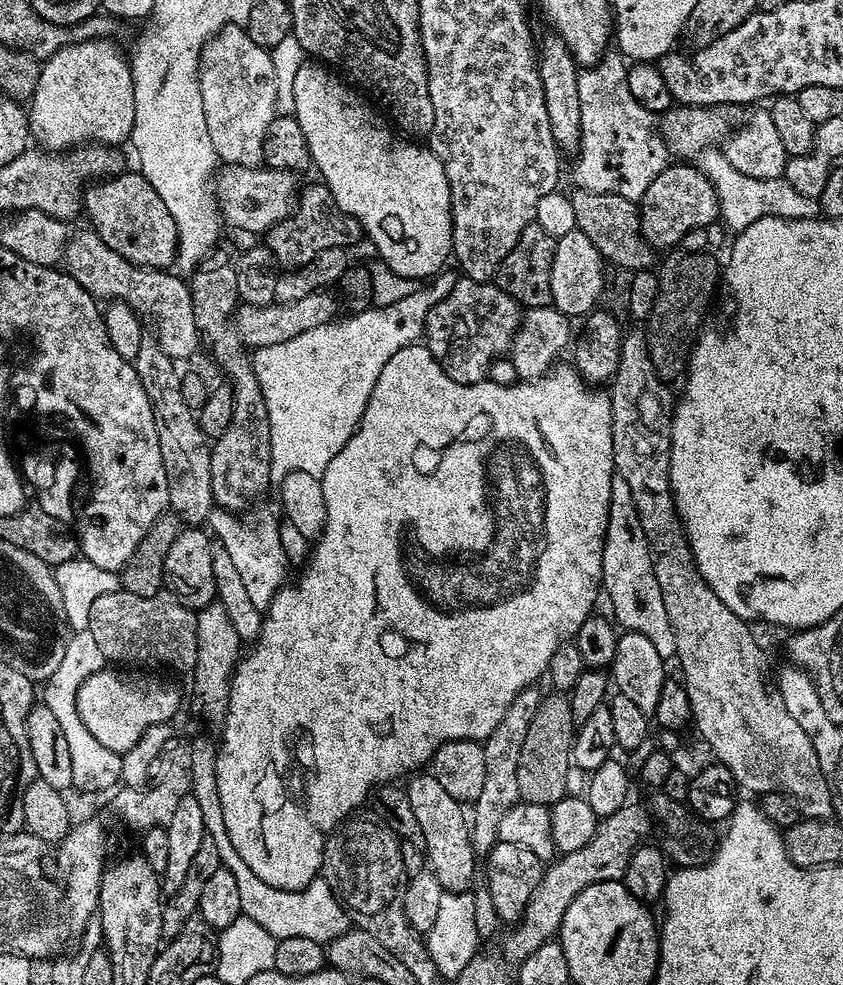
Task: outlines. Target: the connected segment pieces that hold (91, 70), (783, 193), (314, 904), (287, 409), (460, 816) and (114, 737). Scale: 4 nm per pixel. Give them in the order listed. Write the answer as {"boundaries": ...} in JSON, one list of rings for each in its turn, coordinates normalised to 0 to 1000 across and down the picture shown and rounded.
{"boundaries":[[[[128,39],[93,41],[70,49],[49,64],[45,87],[32,111],[37,141],[49,151],[75,154],[107,145],[142,148],[155,139],[159,128],[157,67],[148,54],[146,57],[133,44]]],[[[841,152],[830,155],[828,171],[834,175],[841,185],[847,189],[852,209],[854,210],[853,222],[859,223],[861,230],[868,238],[877,238],[880,234],[893,230],[900,223],[919,221],[923,223],[966,223],[970,219],[970,204],[947,197],[929,181],[923,183],[905,183],[890,181],[871,173],[866,164],[861,164],[858,153]]],[[[273,847],[261,849],[259,871],[263,880],[273,883],[273,887],[278,887],[278,892],[282,895],[282,909],[287,915],[288,929],[306,936],[329,954],[368,952],[372,956],[388,959],[390,955],[410,948],[415,943],[414,927],[383,891],[370,893],[353,904],[330,904],[325,899],[316,899],[316,895],[311,895],[306,887],[301,887],[301,883],[297,883],[297,879],[292,879],[292,875],[282,871],[282,863],[273,859]]],[[[535,272],[523,273],[508,287],[496,290],[489,298],[484,298],[480,303],[476,303],[474,307],[458,311],[439,311],[425,318],[416,318],[413,323],[401,323],[391,328],[374,332],[370,335],[363,335],[363,339],[358,339],[353,344],[344,349],[333,349],[330,353],[305,353],[298,358],[299,375],[304,378],[306,384],[306,392],[311,392],[311,404],[316,404],[316,416],[320,420],[320,457],[323,458],[323,481],[324,484],[331,485],[344,481],[349,477],[358,477],[358,481],[368,481],[376,485],[384,482],[387,473],[391,473],[391,465],[396,465],[396,461],[401,461],[401,457],[406,457],[406,453],[410,453],[413,446],[422,440],[422,435],[427,431],[427,426],[432,423],[432,417],[437,411],[439,400],[444,396],[444,390],[448,386],[453,375],[458,372],[458,368],[463,365],[472,357],[482,351],[495,348],[503,338],[504,325],[509,321],[510,315],[529,303],[539,290],[546,283],[542,273]]],[[[508,782],[485,787],[482,803],[486,810],[486,822],[491,822],[496,839],[501,843],[501,861],[505,866],[507,880],[515,887],[515,891],[520,891],[528,906],[556,905],[561,901],[560,892],[565,885],[567,889],[567,870],[560,862],[558,832],[553,827],[552,817],[534,810],[533,804],[523,799],[520,791]]],[[[125,676],[101,690],[90,708],[90,720],[95,722],[102,741],[107,741],[121,757],[145,765],[154,761],[178,737],[208,732],[214,719],[214,703],[199,690],[203,689],[190,684],[167,684],[161,680]]]]}

